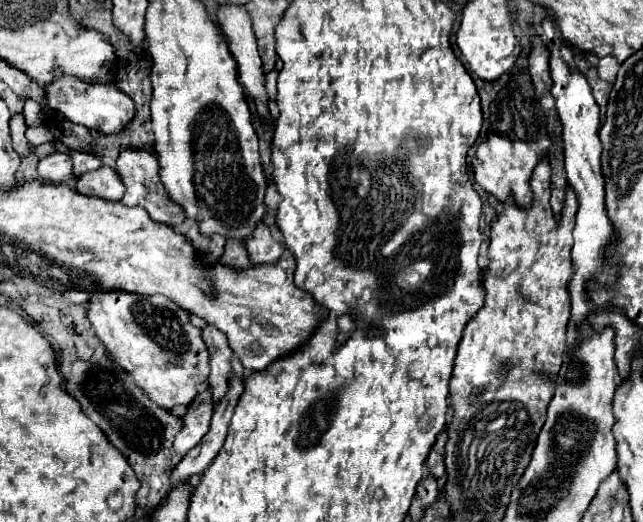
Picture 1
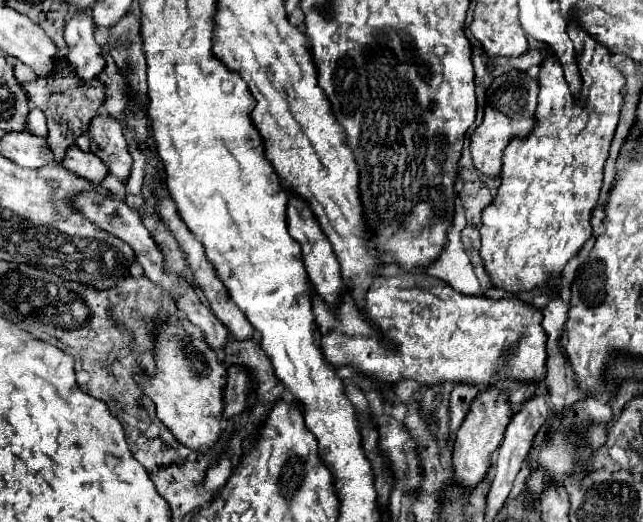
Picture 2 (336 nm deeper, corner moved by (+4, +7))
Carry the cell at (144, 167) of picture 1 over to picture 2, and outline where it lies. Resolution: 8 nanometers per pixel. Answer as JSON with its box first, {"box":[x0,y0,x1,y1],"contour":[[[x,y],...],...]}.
{"box":[88,117,132,183],"contour":[[[94,117],[88,129],[88,137],[92,141],[92,153],[98,155],[112,175],[116,175],[122,183],[130,179],[132,157],[128,153],[128,143],[124,137],[124,127],[114,117]]]}

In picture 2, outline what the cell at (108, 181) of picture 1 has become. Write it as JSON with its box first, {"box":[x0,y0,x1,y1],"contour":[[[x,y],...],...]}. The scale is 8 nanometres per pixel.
{"box":[62,145,108,183],"contour":[[[76,145],[68,149],[62,165],[68,171],[76,173],[78,177],[84,177],[84,179],[94,181],[94,183],[102,183],[108,175],[108,167],[94,153],[84,153]]]}

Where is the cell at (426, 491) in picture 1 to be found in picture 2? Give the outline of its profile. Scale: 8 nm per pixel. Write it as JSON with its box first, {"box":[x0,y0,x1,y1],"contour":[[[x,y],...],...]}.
{"box":[450,385,478,431],"contour":[[[456,385],[450,393],[450,431],[456,431],[458,425],[464,421],[464,417],[468,415],[470,403],[472,399],[478,395],[476,387],[470,385]]]}

